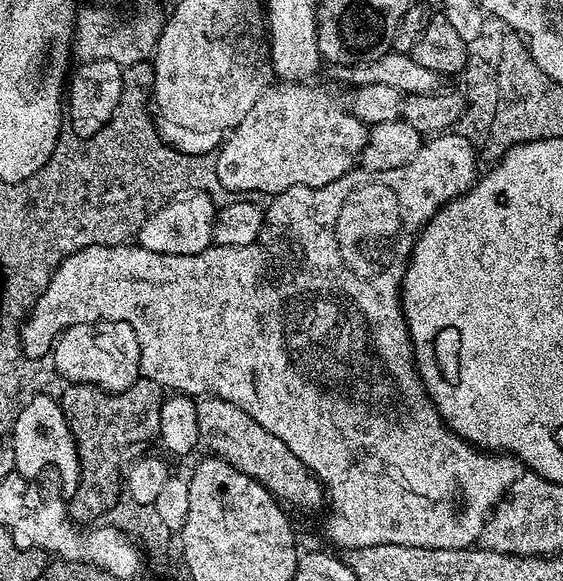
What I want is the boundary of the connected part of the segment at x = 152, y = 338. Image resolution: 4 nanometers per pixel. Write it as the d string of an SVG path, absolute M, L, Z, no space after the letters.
M449 130L443 134L437 134L431 138L425 139L420 145L418 154L414 154L414 158L410 158L410 162L406 162L406 166L398 166L398 170L378 170L377 172L366 172L363 170L353 170L347 172L342 178L338 178L334 182L326 182L326 186L290 186L290 190L285 192L277 192L271 197L272 205L263 209L264 225L258 234L258 238L254 242L250 242L250 246L242 246L241 248L231 248L230 246L213 246L202 250L197 256L163 256L154 250L146 250L139 246L133 246L131 243L115 244L114 246L90 246L78 250L74 254L67 256L61 264L54 270L54 274L50 278L50 282L46 286L46 290L42 290L42 294L37 298L36 305L33 306L31 312L28 313L26 319L21 323L20 334L18 337L19 347L22 349L23 355L33 358L44 358L51 353L56 337L61 332L65 332L70 326L78 326L79 324L97 324L99 320L121 320L130 326L134 326L134 330L138 334L138 346L140 347L140 374L143 379L158 382L160 387L172 394L183 394L193 398L203 398L206 396L217 396L226 402L234 402L234 406L239 406L241 410L246 410L246 414L250 414L250 418L254 418L254 422L258 422L258 426L262 426L266 430L270 430L270 434L274 434L277 438L282 438L282 442L286 442L286 446L290 446L290 454L298 454L298 458L302 458L302 462L314 475L320 479L324 485L327 495L330 497L330 508L332 504L333 516L324 524L324 532L340 547L340 550L351 550L361 548L362 546L382 546L383 544L397 544L398 546L422 546L423 548L441 548L442 550L454 550L455 548L473 547L483 537L484 528L488 525L488 520L492 517L492 511L495 510L497 504L507 497L508 492L514 486L514 482L518 482L518 478L526 470L524 465L514 456L507 454L493 454L484 451L482 448L475 448L473 444L468 443L458 433L449 428L448 423L442 419L440 412L434 406L434 402L428 396L428 391L424 389L424 380L420 377L420 369L416 366L416 349L412 347L412 338L408 333L408 323L404 317L404 308L400 304L400 287L404 281L404 275L408 269L408 260L412 256L412 251L416 245L416 239L420 237L420 231L423 230L434 218L434 214L440 208L445 208L450 201L472 189L472 185L478 179L478 171L476 172L476 156L478 160L478 152L472 149L472 144L464 136L459 136L459 131Z

